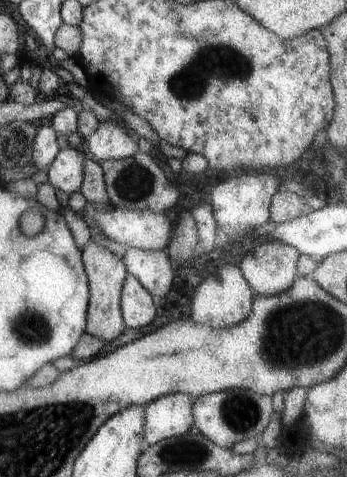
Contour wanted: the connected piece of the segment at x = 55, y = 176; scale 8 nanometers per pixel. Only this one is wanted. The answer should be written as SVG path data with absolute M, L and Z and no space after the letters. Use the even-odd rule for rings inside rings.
M69 146L59 149L45 169L48 183L68 195L77 192L83 178L83 155Z

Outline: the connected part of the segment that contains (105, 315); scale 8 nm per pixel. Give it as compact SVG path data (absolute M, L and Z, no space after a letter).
M89 240L81 248L81 260L88 280L89 300L86 308L85 333L95 336L97 340L109 343L115 336L119 336L126 328L120 311L120 292L127 271L123 261L113 252L105 250L103 246Z

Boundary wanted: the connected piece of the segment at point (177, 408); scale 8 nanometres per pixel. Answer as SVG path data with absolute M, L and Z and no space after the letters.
M171 393L145 404L142 440L146 446L160 440L184 435L193 422L193 398L183 393Z

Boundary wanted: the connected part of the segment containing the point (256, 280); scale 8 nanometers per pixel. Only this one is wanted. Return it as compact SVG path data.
M270 239L245 254L239 266L254 294L271 296L291 286L299 257L293 246Z

